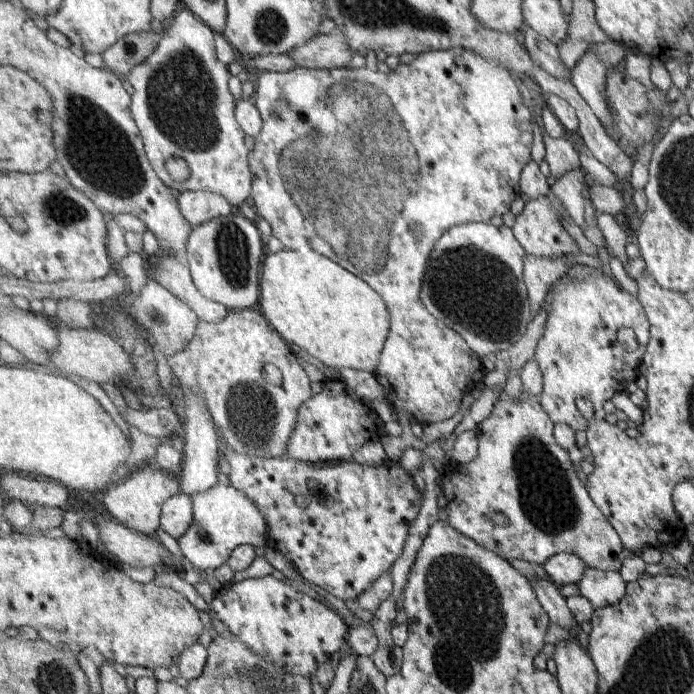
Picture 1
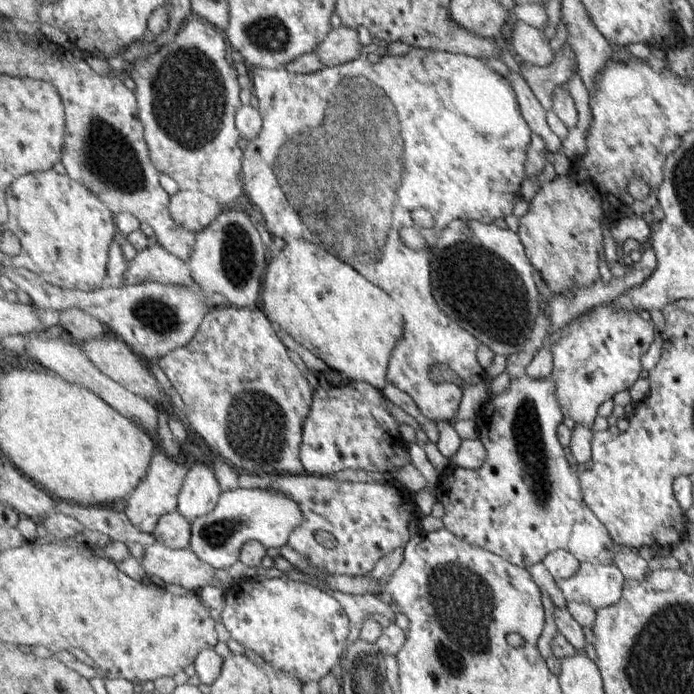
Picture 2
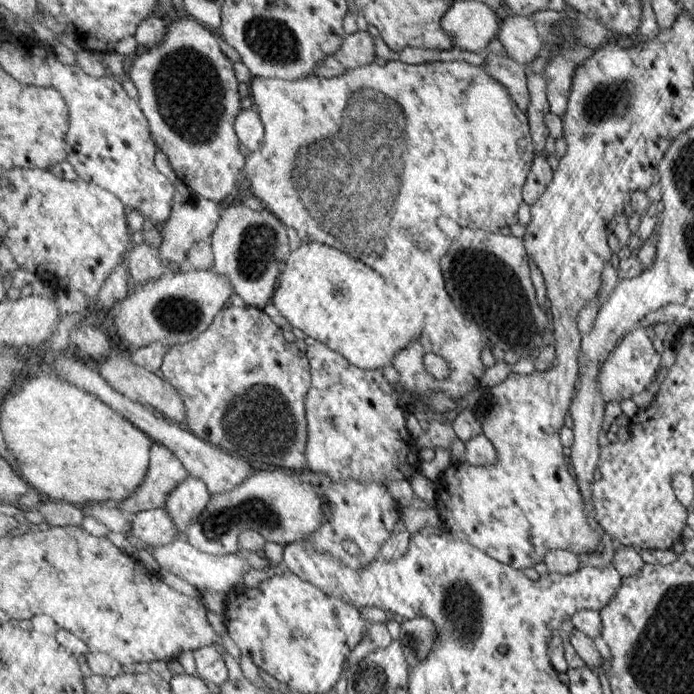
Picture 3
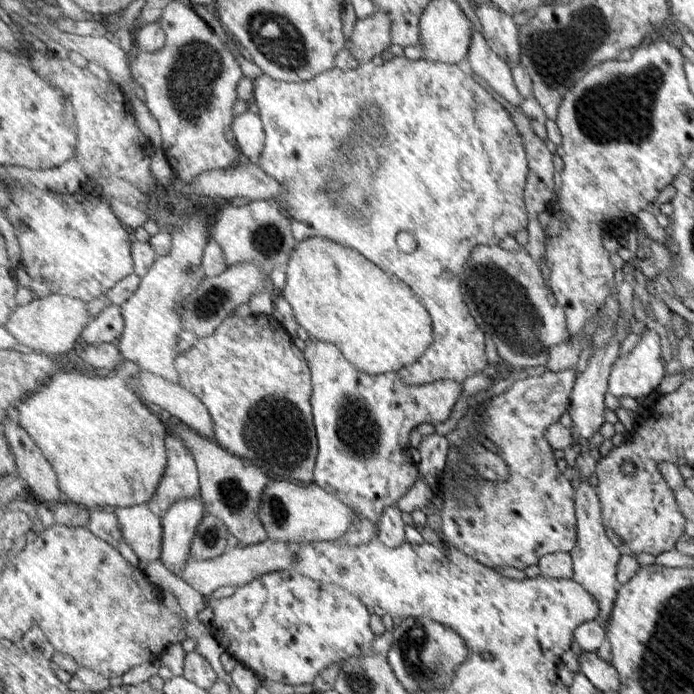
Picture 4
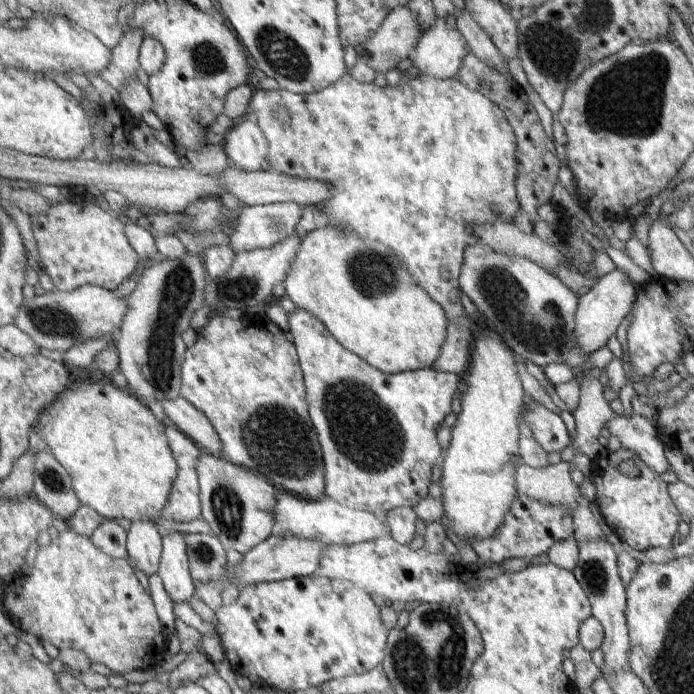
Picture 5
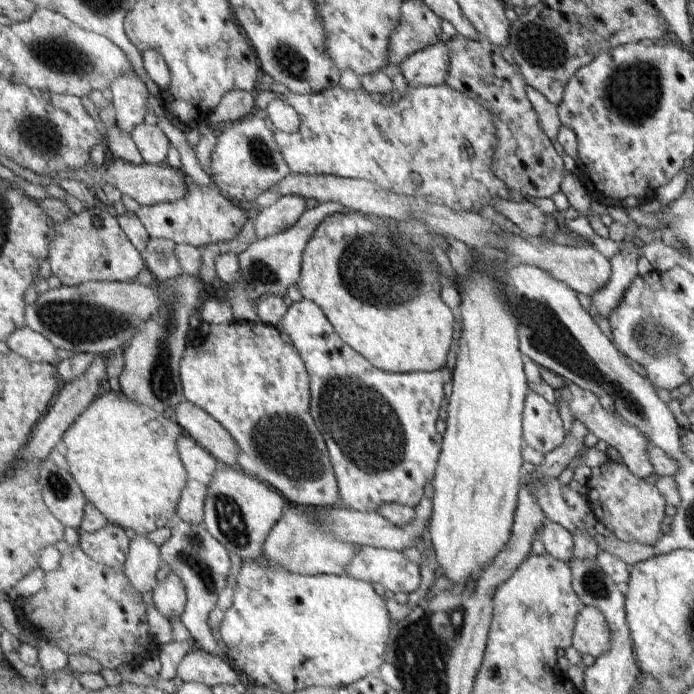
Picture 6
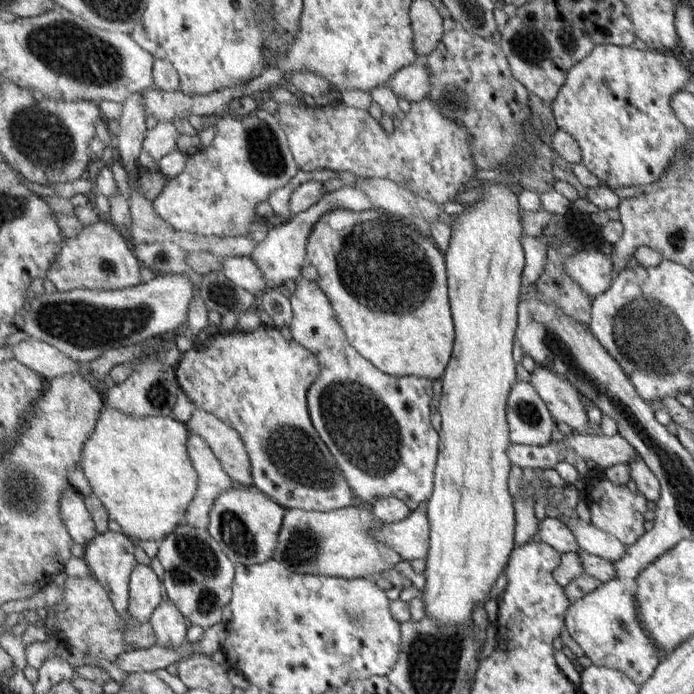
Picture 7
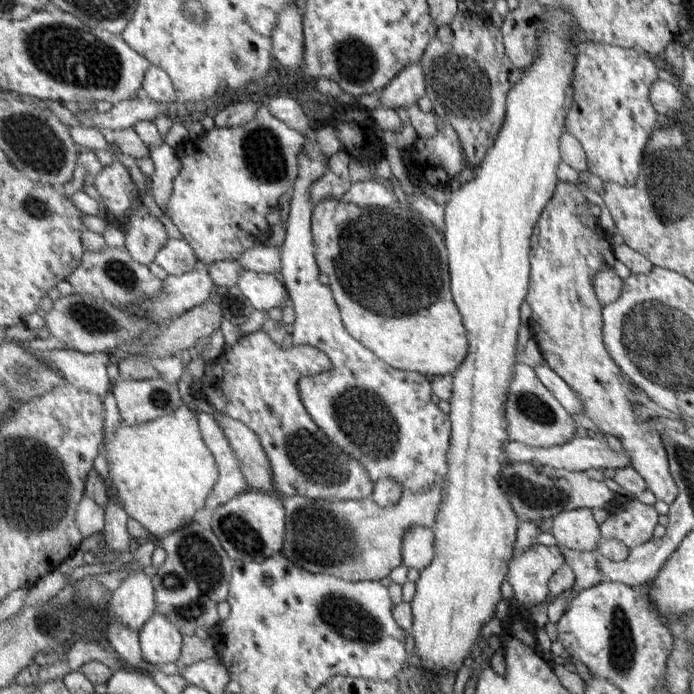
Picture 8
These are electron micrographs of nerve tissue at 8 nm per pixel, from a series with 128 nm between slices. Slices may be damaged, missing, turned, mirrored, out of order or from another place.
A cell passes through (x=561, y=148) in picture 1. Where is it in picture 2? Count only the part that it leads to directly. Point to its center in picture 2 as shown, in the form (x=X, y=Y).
(x=535, y=114)

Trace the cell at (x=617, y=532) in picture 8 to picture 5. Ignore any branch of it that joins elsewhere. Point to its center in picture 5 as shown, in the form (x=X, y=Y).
(x=640, y=511)

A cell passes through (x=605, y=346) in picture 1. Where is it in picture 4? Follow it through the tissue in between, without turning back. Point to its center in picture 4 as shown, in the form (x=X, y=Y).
(x=640, y=374)

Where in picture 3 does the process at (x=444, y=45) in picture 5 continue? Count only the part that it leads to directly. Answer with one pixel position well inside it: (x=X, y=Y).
(x=472, y=26)

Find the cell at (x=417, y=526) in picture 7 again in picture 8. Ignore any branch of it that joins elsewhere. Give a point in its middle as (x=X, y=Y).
(x=419, y=547)

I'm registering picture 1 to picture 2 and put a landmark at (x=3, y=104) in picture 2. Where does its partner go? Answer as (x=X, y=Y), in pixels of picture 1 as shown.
(x=2, y=98)

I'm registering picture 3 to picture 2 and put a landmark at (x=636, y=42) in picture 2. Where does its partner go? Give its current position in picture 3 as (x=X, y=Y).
(x=629, y=33)

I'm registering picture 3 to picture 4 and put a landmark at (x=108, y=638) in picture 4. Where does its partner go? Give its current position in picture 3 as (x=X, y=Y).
(x=115, y=624)

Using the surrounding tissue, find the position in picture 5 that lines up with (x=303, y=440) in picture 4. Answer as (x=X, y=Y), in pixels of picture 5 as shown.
(x=299, y=441)

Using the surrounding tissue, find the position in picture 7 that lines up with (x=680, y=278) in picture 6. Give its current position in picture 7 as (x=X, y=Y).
(x=674, y=276)

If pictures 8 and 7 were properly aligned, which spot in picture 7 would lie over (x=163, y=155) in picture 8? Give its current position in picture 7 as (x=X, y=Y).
(x=168, y=153)

